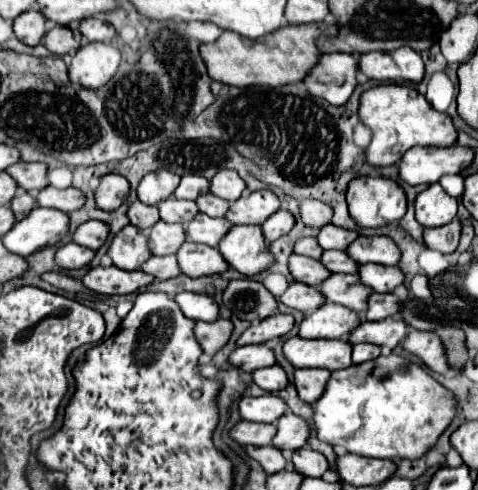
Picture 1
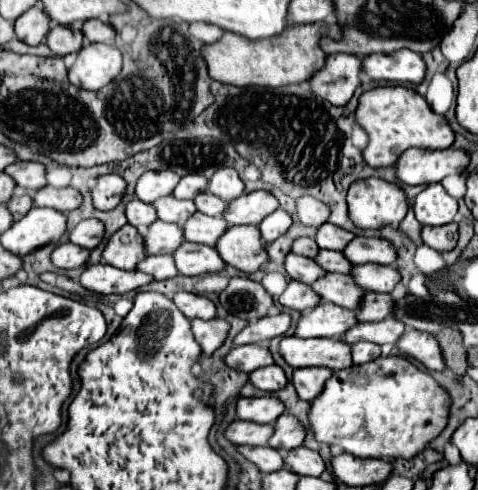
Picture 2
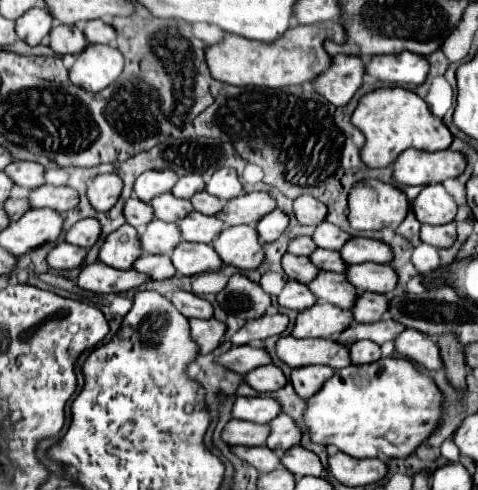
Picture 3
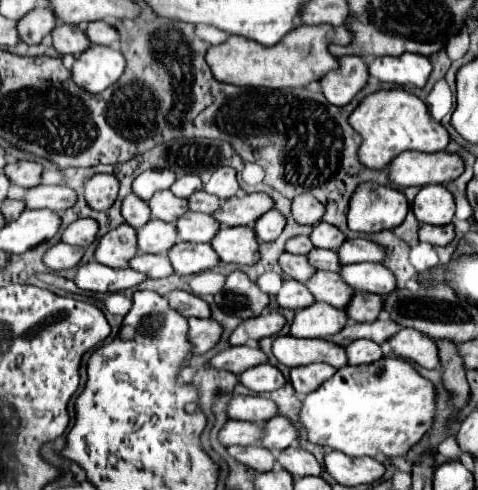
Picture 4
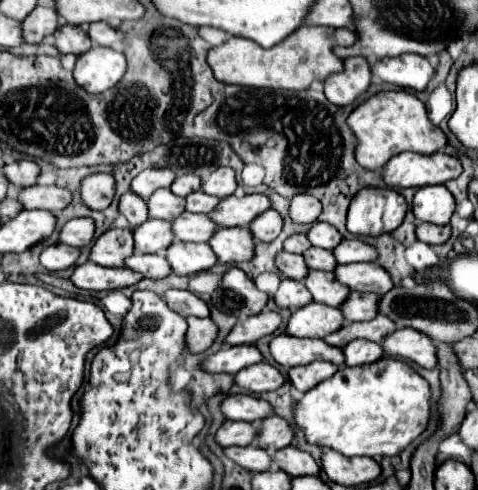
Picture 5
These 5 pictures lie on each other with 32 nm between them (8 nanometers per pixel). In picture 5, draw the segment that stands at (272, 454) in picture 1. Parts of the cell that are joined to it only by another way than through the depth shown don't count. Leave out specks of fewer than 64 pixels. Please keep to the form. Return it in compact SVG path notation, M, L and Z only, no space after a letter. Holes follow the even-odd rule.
M230 446L226 448L226 456L250 472L264 472L272 466L272 456L264 448L256 446Z

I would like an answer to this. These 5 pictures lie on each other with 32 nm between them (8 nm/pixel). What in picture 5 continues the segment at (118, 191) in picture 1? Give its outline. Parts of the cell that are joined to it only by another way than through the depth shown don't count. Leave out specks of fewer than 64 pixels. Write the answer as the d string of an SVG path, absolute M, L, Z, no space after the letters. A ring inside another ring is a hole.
M92 174L82 182L82 202L92 210L106 210L116 194L116 180L112 174Z

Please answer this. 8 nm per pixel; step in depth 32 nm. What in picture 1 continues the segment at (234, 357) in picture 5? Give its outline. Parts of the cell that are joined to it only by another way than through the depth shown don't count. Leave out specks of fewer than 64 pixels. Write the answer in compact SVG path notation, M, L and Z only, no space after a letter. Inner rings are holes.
M258 344L258 346L240 346L232 352L230 362L246 372L254 372L258 368L266 368L266 366L274 366L276 358L272 348L268 348L266 344Z

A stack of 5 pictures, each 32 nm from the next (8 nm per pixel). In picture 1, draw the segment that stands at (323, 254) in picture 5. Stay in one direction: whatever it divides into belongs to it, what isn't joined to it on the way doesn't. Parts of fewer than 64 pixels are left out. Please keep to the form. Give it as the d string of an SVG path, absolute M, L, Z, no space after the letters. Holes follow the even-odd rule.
M326 250L320 262L330 270L330 272L346 272L346 274L356 274L360 268L358 262L354 262L348 252L344 250Z

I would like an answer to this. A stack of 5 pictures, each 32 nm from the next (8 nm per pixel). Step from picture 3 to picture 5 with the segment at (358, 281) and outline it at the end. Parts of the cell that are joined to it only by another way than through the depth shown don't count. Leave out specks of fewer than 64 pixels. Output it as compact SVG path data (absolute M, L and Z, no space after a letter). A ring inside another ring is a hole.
M378 262L338 266L336 276L342 284L346 284L350 290L356 292L374 292L382 296L394 286L394 282L390 282L390 274Z

